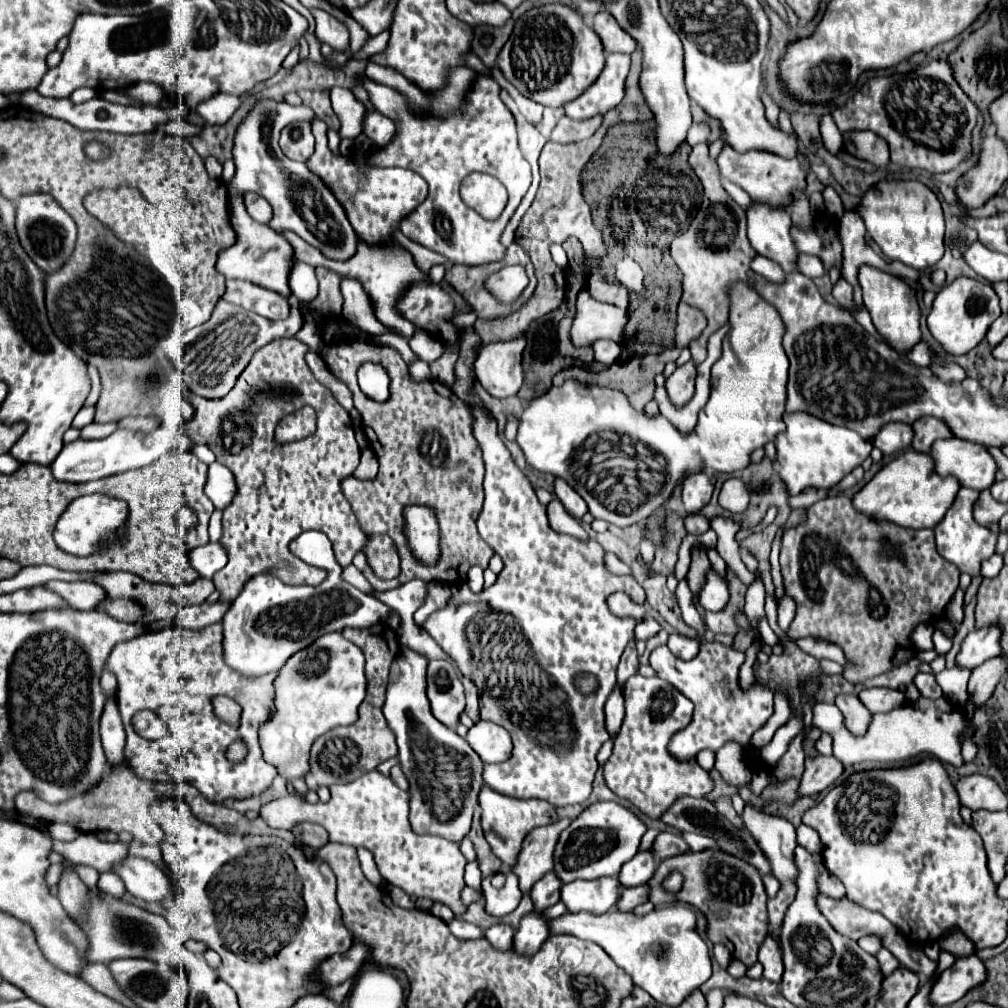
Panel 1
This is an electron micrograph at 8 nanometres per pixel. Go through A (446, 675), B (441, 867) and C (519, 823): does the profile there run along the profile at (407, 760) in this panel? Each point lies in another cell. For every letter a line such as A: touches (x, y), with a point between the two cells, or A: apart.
A: touches (430, 704)
B: touches (422, 834)
C: touches (478, 795)

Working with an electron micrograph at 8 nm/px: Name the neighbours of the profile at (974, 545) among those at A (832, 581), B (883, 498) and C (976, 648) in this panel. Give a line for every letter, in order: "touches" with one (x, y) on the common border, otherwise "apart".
A: touches (941, 555)
B: touches (947, 509)
C: apart

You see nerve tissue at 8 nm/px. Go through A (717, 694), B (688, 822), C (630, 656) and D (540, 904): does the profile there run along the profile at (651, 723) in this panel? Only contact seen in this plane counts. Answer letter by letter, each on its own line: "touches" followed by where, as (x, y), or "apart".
A: touches (682, 728)
B: touches (677, 799)
C: touches (628, 678)
D: apart

